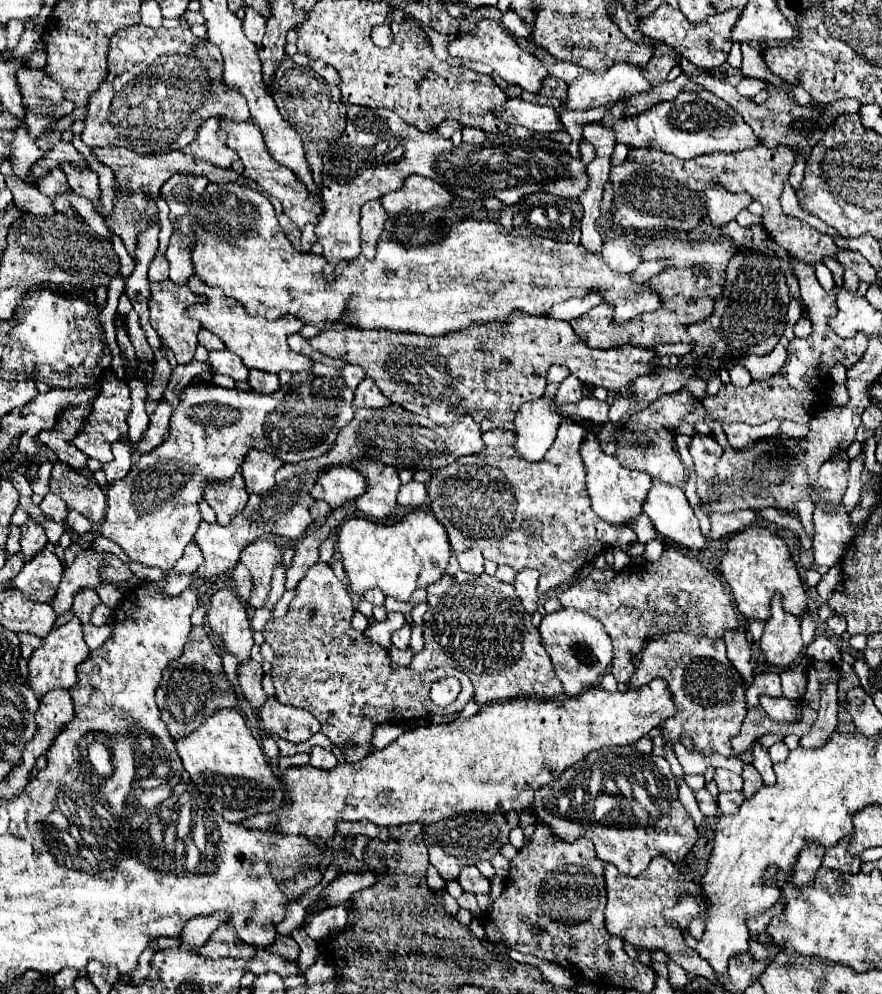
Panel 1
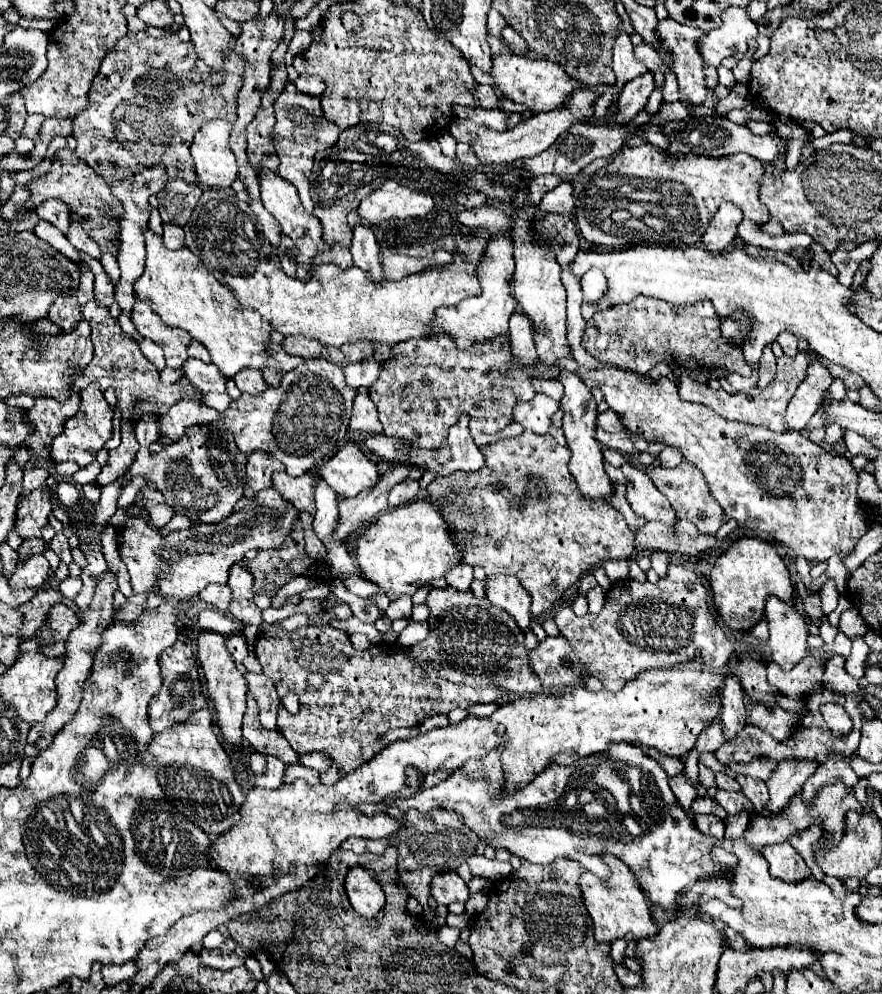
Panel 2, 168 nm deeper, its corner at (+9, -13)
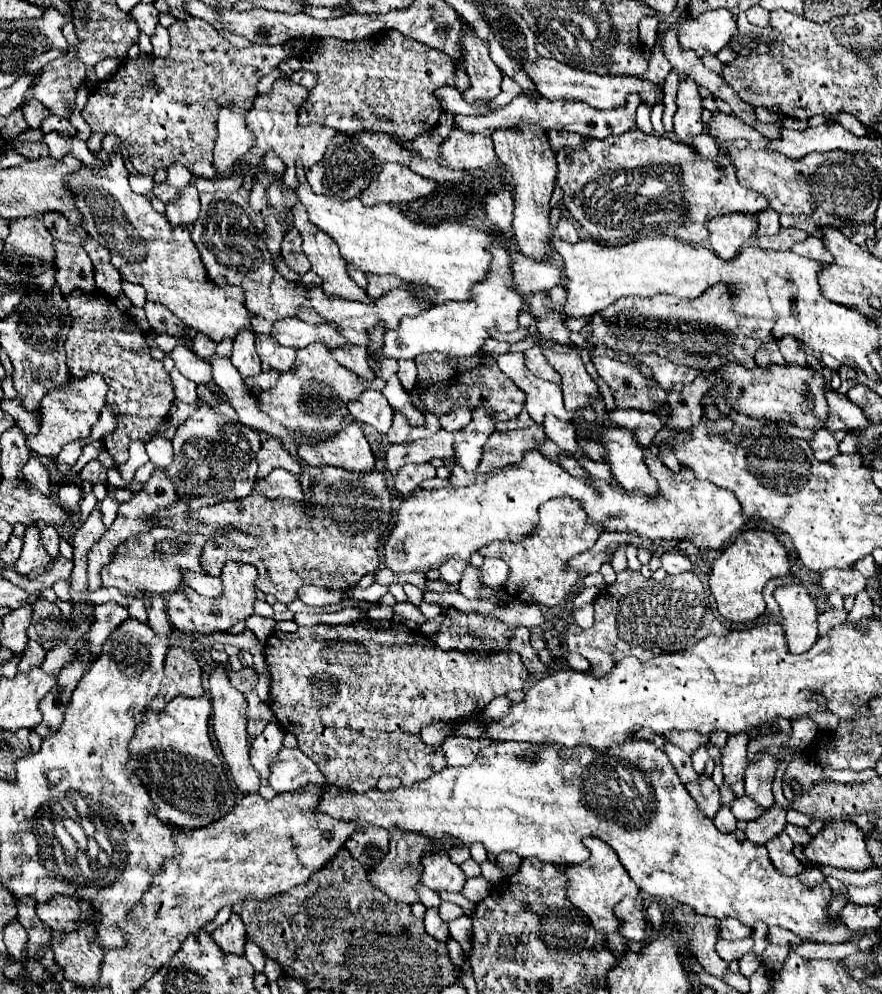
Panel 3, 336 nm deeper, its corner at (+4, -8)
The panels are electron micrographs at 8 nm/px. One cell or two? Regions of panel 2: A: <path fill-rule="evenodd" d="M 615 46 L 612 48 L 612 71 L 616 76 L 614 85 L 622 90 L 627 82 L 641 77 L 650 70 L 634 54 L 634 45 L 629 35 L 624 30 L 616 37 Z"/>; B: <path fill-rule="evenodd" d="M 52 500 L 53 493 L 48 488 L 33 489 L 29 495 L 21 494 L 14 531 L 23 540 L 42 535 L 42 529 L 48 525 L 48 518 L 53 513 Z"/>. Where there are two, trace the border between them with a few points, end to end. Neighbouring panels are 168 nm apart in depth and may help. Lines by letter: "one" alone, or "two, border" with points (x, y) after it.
A: one
B: one

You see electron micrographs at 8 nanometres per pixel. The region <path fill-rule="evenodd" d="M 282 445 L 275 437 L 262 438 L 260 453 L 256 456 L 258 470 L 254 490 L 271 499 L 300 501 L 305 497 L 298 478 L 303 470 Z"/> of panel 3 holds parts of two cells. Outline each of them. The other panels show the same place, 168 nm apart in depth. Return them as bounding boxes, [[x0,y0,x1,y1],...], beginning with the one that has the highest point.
[[256,436,303,479],[254,468,305,501]]

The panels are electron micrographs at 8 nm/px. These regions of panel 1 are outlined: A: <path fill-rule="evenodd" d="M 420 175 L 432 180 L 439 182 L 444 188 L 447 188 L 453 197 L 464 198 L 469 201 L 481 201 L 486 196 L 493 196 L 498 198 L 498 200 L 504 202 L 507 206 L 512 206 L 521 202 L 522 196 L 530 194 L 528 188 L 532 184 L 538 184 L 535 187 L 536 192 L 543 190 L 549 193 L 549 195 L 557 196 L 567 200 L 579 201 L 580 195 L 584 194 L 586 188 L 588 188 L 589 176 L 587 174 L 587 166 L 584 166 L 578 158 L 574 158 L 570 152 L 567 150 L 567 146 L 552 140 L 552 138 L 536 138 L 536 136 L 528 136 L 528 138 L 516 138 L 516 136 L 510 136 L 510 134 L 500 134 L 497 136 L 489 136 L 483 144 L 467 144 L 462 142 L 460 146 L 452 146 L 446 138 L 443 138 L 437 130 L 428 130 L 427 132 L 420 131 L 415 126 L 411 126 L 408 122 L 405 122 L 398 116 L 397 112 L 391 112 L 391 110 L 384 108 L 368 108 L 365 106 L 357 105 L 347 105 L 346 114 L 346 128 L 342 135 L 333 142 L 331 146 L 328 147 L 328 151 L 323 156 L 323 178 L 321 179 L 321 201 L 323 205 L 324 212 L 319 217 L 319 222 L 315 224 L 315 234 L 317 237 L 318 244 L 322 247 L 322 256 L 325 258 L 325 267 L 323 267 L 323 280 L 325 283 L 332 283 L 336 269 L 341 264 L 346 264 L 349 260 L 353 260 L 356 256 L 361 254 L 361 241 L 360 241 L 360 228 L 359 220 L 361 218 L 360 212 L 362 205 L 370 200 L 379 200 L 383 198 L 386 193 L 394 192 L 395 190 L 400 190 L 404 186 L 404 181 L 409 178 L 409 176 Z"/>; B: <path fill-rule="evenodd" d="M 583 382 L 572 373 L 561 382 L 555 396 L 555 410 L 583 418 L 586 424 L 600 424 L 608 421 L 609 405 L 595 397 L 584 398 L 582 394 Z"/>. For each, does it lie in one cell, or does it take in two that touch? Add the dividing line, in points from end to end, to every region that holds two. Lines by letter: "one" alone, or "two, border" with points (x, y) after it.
A: one
B: two, border (583, 397), (575, 402), (556, 404)

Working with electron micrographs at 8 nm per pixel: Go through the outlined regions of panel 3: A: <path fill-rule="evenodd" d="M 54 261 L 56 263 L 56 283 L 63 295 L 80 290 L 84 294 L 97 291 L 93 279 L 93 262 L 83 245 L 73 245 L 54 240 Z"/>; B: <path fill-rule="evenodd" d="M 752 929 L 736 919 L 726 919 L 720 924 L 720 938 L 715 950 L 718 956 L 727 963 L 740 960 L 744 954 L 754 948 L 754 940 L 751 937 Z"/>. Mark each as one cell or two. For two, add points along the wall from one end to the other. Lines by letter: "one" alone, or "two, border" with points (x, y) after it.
A: one
B: two, border (750, 936), (733, 940), (720, 938)

